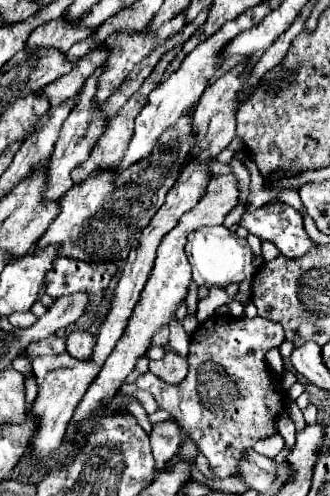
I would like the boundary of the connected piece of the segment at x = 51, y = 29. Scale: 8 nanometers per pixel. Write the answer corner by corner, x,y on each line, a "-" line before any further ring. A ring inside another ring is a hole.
60,17
36,27
36,31
28,37
26,47
58,47
60,51
68,51
74,43
86,39
88,35
92,35
92,31
84,31
66,17

